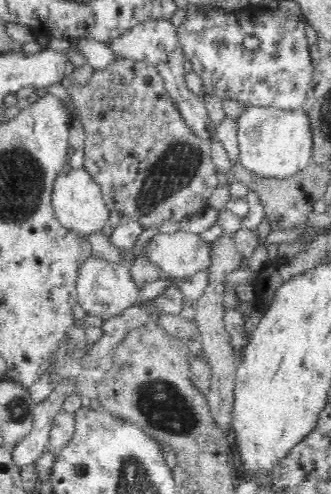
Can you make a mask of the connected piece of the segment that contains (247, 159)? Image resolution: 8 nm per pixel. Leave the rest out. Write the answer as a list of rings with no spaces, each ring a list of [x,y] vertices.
[[[246,107],[237,124],[241,164],[251,173],[262,177],[293,178],[312,167],[313,130],[303,108]]]

